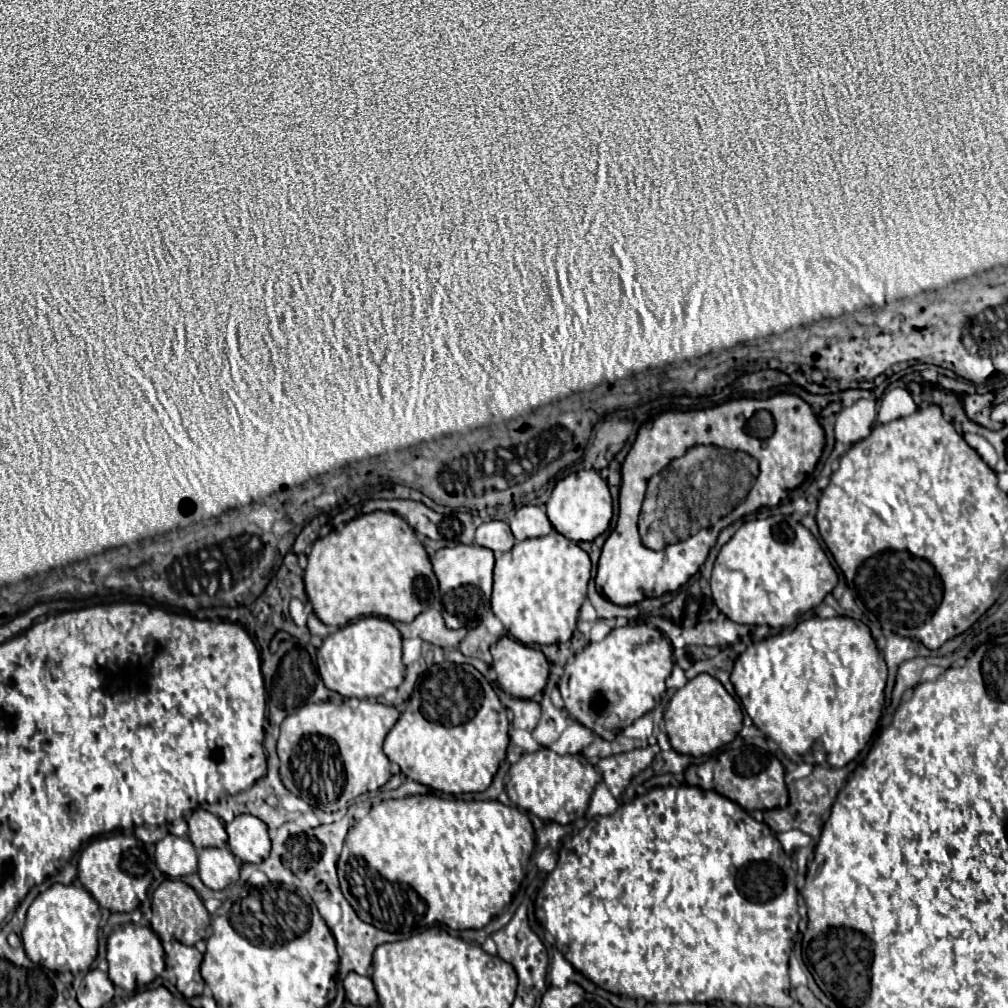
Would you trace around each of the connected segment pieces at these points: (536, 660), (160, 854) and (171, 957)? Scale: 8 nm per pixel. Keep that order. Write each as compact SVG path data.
M502 637L492 647L492 657L494 657L492 667L498 675L498 683L500 683L502 691L506 691L518 699L532 699L536 693L540 693L544 689L544 685L548 681L550 663L540 649L532 649L532 647L528 647L528 645L511 637Z
M166 835L156 843L154 858L158 869L172 879L196 873L198 869L196 849L188 837Z
M163 943L163 948L166 956L165 973L175 973L178 991L186 999L202 995L204 979L200 977L200 965L204 955L196 947L186 947L182 943Z

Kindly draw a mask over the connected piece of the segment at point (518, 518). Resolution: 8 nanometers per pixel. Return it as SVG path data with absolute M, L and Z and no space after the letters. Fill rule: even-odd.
M532 505L522 507L516 511L516 515L508 523L518 541L532 539L532 537L544 537L554 531L544 507L532 507Z

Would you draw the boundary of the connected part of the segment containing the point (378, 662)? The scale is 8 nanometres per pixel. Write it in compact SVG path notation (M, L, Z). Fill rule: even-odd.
M382 617L358 619L336 633L330 633L318 649L318 671L324 685L344 697L380 697L386 689L402 683L404 669L400 631Z

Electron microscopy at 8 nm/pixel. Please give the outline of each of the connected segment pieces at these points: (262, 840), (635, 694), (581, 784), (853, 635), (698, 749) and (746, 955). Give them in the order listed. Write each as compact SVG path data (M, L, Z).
M238 815L226 825L228 845L242 863L262 863L270 855L268 827L254 815Z
M628 623L626 627L616 627L610 631L610 635L598 643L590 643L584 647L572 661L566 663L564 675L558 681L558 689L564 699L566 711L584 727L600 735L602 739L612 741L624 727L634 723L644 713L652 711L656 705L656 699L666 691L666 675L672 671L672 645L666 637L648 623Z
M542 747L534 753L524 753L518 763L510 767L506 793L510 801L544 821L556 821L560 825L568 825L578 817L584 817L588 809L590 795L594 787L600 783L600 773L586 761L582 753L574 755L558 755L548 747Z
M812 617L796 625L794 631L766 637L750 645L734 663L732 685L754 725L774 739L794 763L844 767L870 741L884 707L886 663L870 629L850 617Z
M696 675L672 695L664 711L664 721L672 749L682 755L700 757L720 749L740 733L742 707L722 687L718 679L712 679L712 675Z
M680 785L680 787L656 787L652 789L650 793L646 795L640 795L636 797L632 803L628 805L622 805L614 811L614 815L606 815L606 817L592 817L586 821L584 829L580 829L576 835L568 837L560 851L558 851L558 865L556 869L548 875L546 879L546 891L544 887L540 889L538 893L538 899L536 899L536 917L540 921L540 925L552 933L552 937L556 939L556 947L558 951L574 965L576 971L580 971L584 977L588 977L592 983L596 983L598 987L606 989L606 991L612 991L616 995L626 995L626 997L632 997L632 999L644 999L644 1001L650 1001L650 1003L686 1003L686 1001L696 1001L696 1003L706 1003L706 1001L732 1001L736 1005L768 1005L768 1007L792 1007L794 999L790 997L790 979L788 979L788 957L790 957L790 951L792 951L792 935L798 933L798 921L800 921L800 915L798 915L798 889L796 889L796 883L794 883L794 877L796 877L796 871L792 869L792 861L786 857L780 841L776 839L776 835L770 831L770 827L766 823L756 823L740 805L732 803L730 799L722 797L720 793L716 791L704 791L704 789L698 789L698 787L688 787L688 785Z

